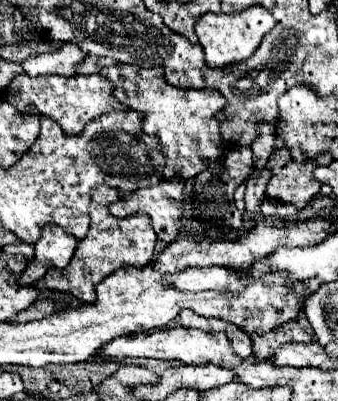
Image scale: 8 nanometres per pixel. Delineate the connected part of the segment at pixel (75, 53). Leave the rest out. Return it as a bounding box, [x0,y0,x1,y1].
[24,44,86,76]

